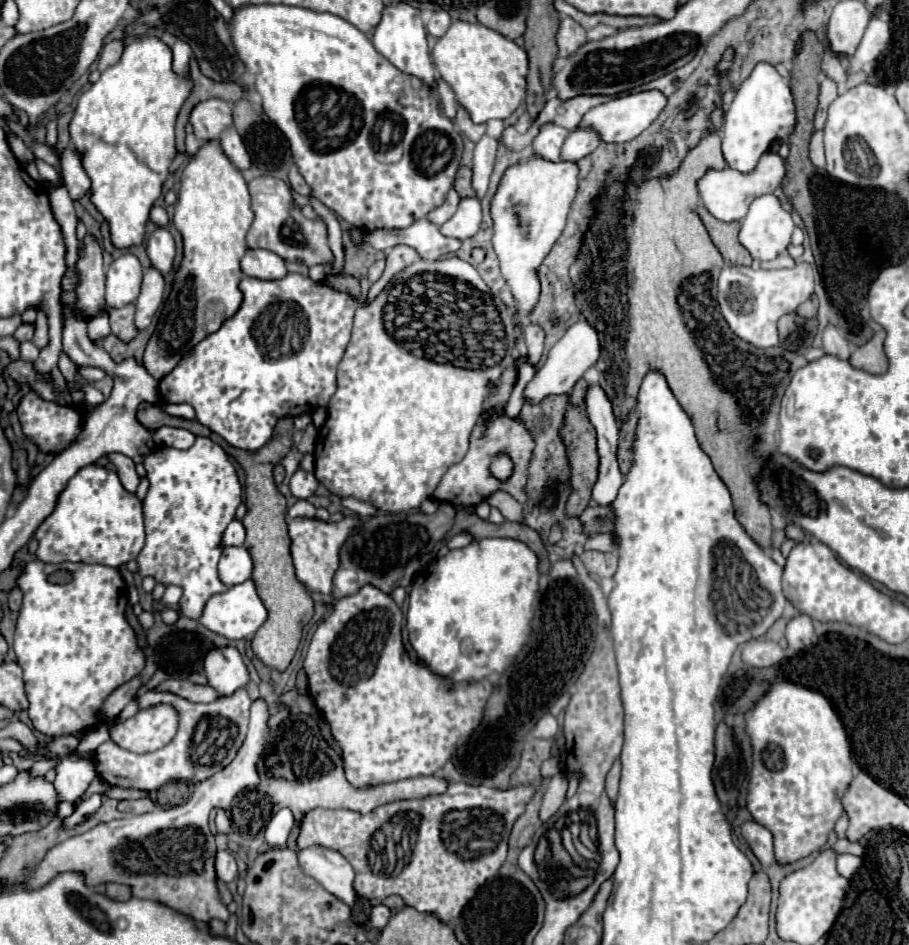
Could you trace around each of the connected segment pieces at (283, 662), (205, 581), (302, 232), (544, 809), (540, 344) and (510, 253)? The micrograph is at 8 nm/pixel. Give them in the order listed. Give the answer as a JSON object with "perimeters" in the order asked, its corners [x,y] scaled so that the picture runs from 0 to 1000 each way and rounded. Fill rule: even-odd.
{"perimeters":[[[[319,441],[308,443],[297,469],[293,469],[290,473],[286,473],[284,477],[277,477],[277,479],[264,477],[260,484],[260,488],[271,498],[268,522],[271,522],[273,541],[266,549],[266,553],[271,558],[268,579],[273,581],[277,596],[279,596],[277,615],[282,617],[284,630],[295,647],[293,659],[279,670],[277,689],[290,704],[304,708],[304,710],[312,710],[319,704],[319,699],[328,687],[330,674],[332,674],[332,663],[345,651],[343,632],[323,608],[323,598],[321,598],[321,589],[319,589],[319,568],[317,568],[317,560],[315,560],[315,551],[312,551],[315,528],[304,517],[304,511],[299,507],[301,492],[308,490],[308,486],[319,477],[321,452],[323,452],[323,448]]],[[[216,462],[213,471],[205,477],[174,471],[161,481],[158,496],[165,515],[156,530],[161,575],[150,589],[152,606],[156,611],[165,608],[183,621],[200,621],[198,651],[220,655],[227,636],[249,625],[249,619],[240,613],[238,596],[244,587],[244,562],[266,532],[260,496],[246,475],[229,462]]],[[[290,185],[290,187],[282,187],[273,194],[275,198],[275,208],[277,208],[277,223],[279,223],[279,234],[277,240],[273,242],[271,249],[271,257],[273,261],[282,263],[295,263],[301,266],[304,270],[308,270],[310,274],[317,276],[332,276],[339,283],[356,278],[356,280],[365,280],[367,270],[361,261],[361,244],[359,244],[359,236],[356,234],[341,234],[332,228],[332,223],[323,217],[321,213],[321,202],[319,198],[304,187]]],[[[618,818],[609,820],[603,826],[601,837],[598,837],[598,846],[596,846],[596,854],[594,854],[594,867],[596,869],[605,867],[616,856],[616,852],[623,846],[623,835],[625,835],[625,824]]],[[[579,344],[576,346],[576,363],[581,367],[581,382],[585,388],[592,386],[596,371],[598,371],[598,350],[592,344]]],[[[583,166],[563,175],[541,211],[543,232],[543,266],[550,276],[550,287],[568,319],[568,331],[563,333],[568,346],[576,346],[579,335],[587,329],[594,314],[592,283],[616,251],[627,217],[636,202],[636,175],[629,170],[607,172],[594,166]]]]}

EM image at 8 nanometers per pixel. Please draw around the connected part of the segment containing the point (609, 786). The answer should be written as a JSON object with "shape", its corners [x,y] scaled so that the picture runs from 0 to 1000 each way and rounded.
{"shape":[[[678,803],[678,807],[673,810],[673,814],[671,814],[671,816],[669,816],[669,820],[667,820],[667,837],[669,837],[669,841],[671,841],[671,846],[673,846],[673,848],[675,848],[675,846],[678,846],[678,841],[680,841],[682,814],[684,814],[682,803]]]}

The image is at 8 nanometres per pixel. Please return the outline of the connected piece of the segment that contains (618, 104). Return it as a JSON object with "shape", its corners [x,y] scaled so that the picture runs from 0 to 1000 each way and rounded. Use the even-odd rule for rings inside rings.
{"shape":[[[706,96],[706,98],[673,103],[671,107],[649,115],[640,124],[640,130],[636,134],[653,139],[660,145],[660,149],[664,149],[664,151],[689,151],[689,149],[702,145],[708,137],[713,137],[715,130],[726,122],[730,111],[733,111],[733,103],[726,96]]]}

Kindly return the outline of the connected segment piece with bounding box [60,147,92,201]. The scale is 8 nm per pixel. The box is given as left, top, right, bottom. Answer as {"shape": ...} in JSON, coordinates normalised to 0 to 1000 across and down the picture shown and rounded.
{"shape":[[[75,156],[68,160],[66,172],[68,172],[68,187],[77,202],[77,208],[81,213],[88,213],[99,202],[99,196],[101,196],[90,172],[88,172],[88,166],[81,162],[81,158]]]}

